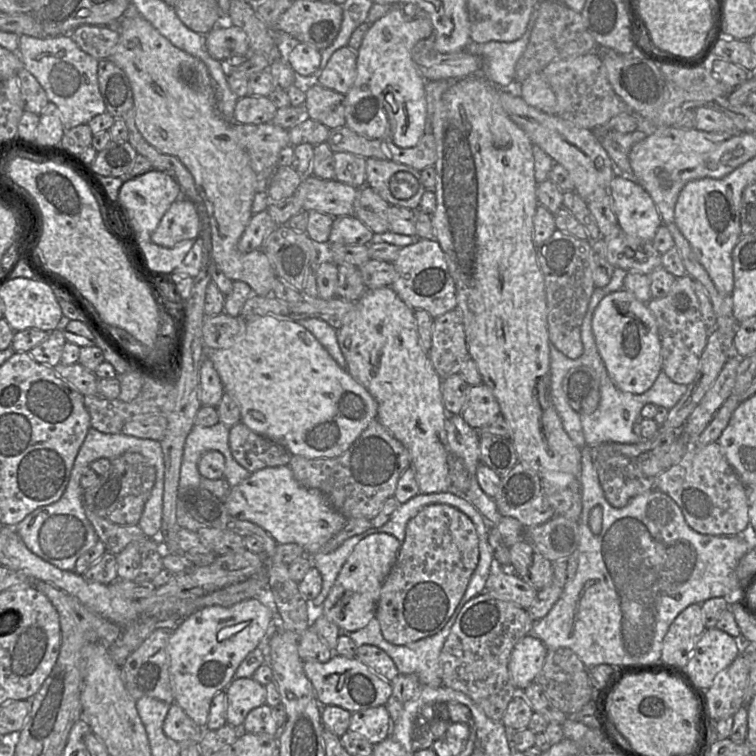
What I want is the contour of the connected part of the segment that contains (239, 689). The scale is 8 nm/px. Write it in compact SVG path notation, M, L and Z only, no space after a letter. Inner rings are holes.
M234 678L225 689L228 707L227 723L242 726L248 713L266 704L265 685L253 678Z

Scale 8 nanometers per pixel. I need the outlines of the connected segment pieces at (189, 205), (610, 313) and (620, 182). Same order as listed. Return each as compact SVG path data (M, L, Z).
M178 198L167 209L151 234L151 241L172 248L185 240L201 235L201 218L195 204L187 198Z
M625 289L607 294L592 317L592 332L598 352L618 389L642 394L662 372L661 342L652 312L645 303Z
M617 176L613 177L610 183L609 194L613 198L618 226L630 236L652 241L657 230L662 225L662 219L648 192L636 181L625 176Z

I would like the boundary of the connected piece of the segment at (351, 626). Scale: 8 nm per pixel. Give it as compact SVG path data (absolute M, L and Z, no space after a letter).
M387 533L371 534L360 540L342 566L318 613L343 630L356 631L364 628L375 618L381 587L396 560L401 543Z

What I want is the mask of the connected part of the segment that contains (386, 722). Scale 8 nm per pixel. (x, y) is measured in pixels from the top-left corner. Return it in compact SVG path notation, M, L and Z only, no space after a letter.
M385 705L353 712L349 730L366 738L373 745L391 736L392 718Z

